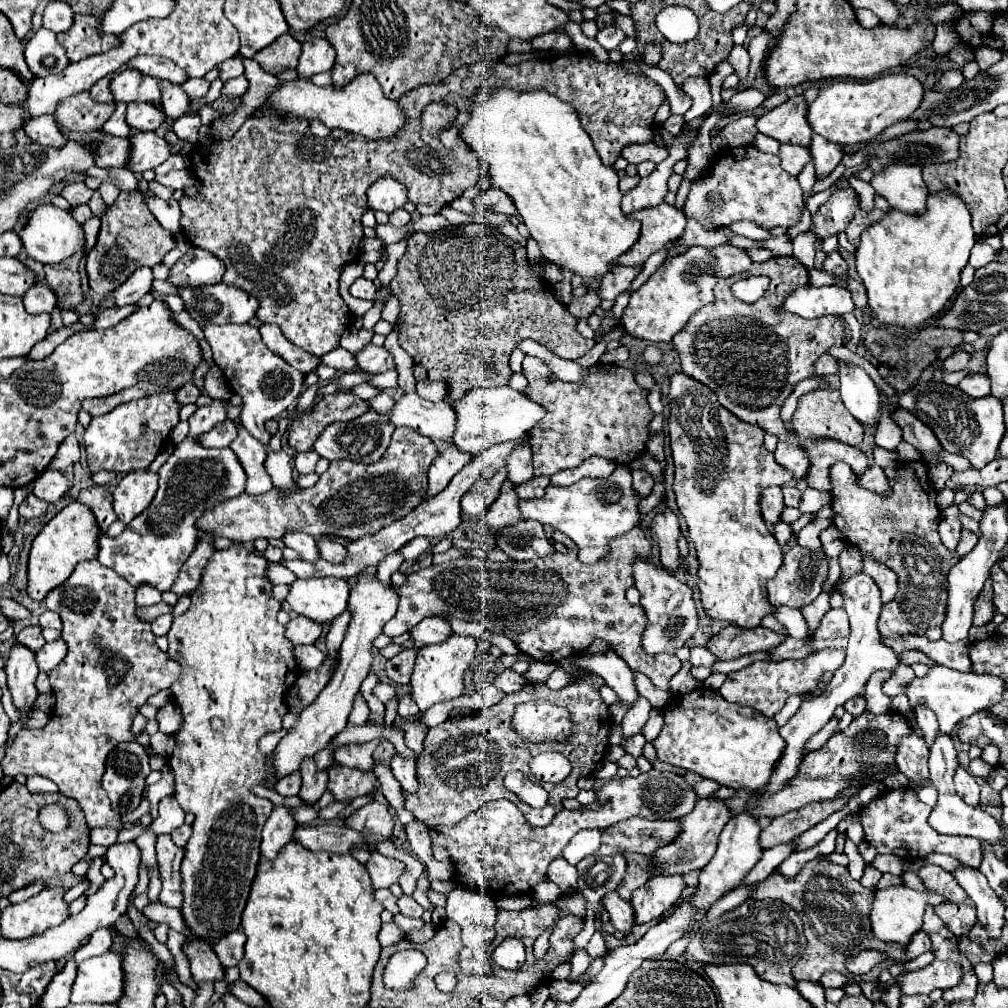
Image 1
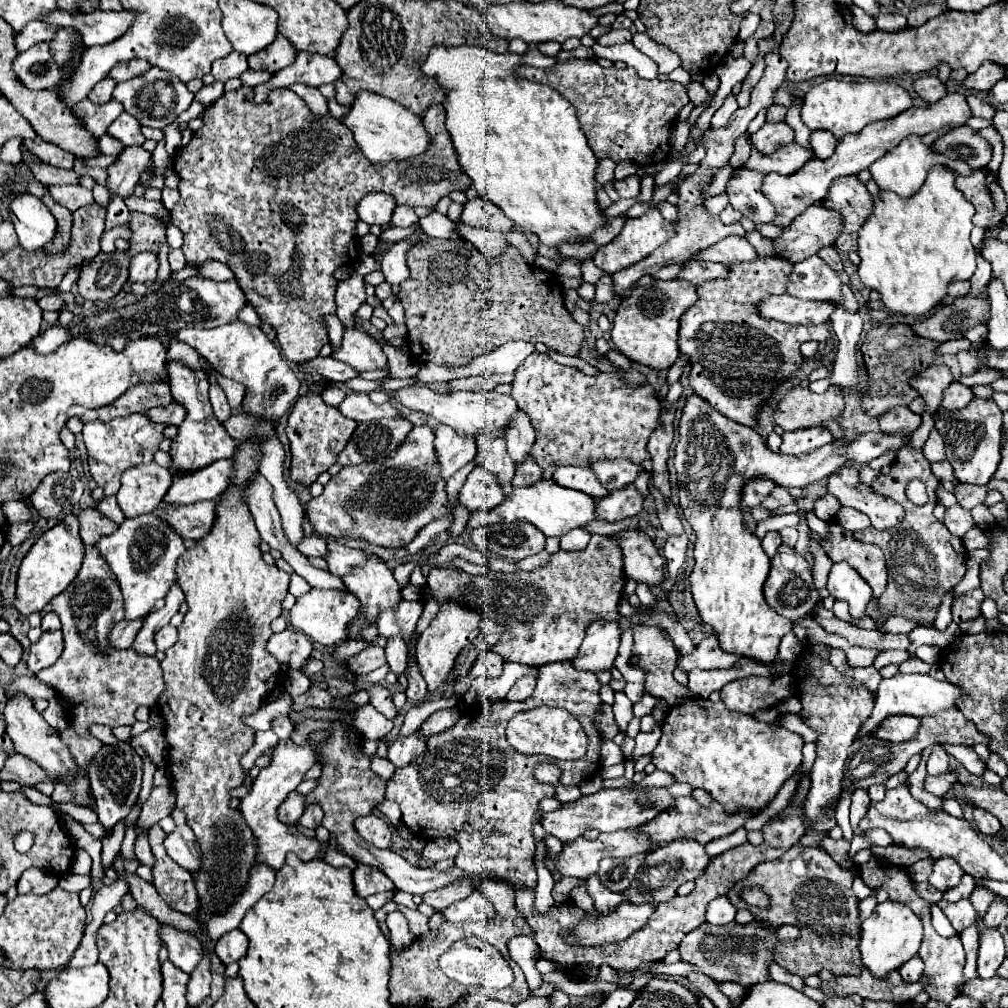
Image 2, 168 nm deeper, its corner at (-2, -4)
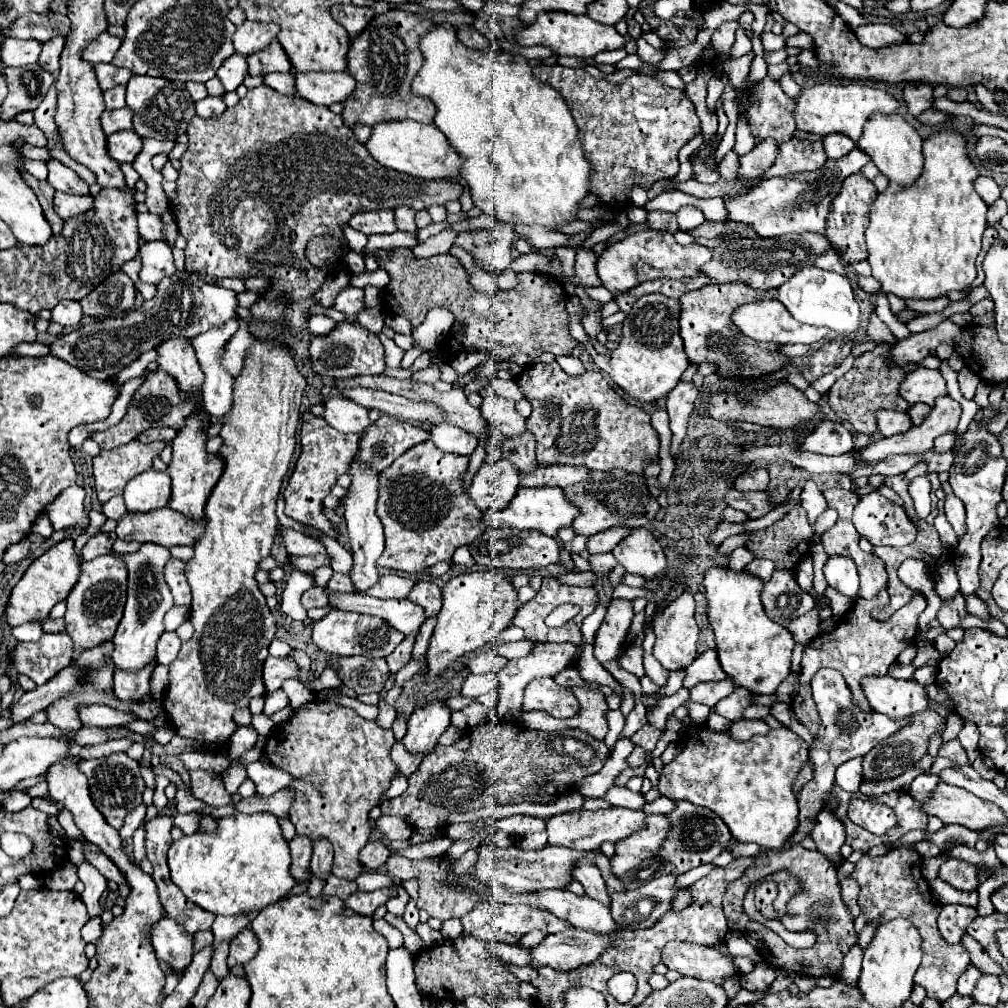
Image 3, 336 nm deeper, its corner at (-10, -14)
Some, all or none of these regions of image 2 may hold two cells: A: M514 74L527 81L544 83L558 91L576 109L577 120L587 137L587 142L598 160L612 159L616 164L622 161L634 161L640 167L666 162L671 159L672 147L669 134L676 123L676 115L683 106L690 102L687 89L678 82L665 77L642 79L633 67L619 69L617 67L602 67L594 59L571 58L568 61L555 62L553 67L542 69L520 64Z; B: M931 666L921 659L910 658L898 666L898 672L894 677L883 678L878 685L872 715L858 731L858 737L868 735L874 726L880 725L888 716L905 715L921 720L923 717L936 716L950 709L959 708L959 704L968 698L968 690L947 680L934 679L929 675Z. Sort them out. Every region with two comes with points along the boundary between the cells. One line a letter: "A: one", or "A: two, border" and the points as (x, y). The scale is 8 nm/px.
A: one
B: two, border (898, 672), (913, 673), (928, 674)

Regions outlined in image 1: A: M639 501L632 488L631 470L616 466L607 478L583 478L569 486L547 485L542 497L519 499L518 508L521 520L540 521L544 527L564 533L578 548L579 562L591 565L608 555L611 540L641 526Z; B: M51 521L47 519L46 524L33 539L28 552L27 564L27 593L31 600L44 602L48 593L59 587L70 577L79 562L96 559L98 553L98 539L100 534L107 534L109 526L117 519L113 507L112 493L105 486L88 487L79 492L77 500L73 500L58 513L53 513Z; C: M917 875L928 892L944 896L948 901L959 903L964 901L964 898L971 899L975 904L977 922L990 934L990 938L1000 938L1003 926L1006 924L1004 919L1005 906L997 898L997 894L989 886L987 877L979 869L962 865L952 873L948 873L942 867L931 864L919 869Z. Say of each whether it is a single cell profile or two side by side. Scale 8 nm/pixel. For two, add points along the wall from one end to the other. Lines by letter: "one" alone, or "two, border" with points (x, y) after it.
A: one
B: two, border (75, 500), (84, 504), (90, 510), (101, 533)
C: two, border (952, 873), (954, 879), (968, 897)

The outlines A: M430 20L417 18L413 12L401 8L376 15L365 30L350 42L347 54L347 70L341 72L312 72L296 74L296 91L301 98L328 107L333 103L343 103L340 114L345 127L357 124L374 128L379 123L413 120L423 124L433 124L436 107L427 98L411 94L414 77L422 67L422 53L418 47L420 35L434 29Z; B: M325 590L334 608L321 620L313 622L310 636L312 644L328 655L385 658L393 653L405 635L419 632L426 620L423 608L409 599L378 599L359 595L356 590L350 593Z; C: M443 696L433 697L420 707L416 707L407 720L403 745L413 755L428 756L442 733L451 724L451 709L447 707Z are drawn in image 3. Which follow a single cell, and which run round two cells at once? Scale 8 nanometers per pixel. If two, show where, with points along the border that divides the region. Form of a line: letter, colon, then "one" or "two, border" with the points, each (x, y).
A: two, border (347, 70), (355, 81), (355, 86), (343, 102)
B: two, border (334, 608), (378, 616), (404, 635)
C: one

